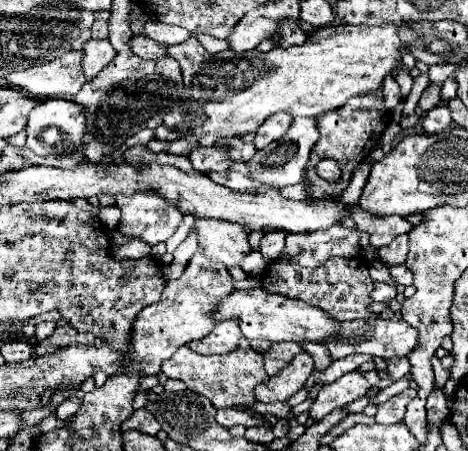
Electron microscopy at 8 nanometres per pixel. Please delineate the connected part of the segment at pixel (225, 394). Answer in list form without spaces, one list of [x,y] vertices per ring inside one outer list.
[[[180,347],[168,361],[162,365],[162,373],[170,379],[180,379],[188,385],[188,389],[206,395],[214,407],[248,407],[256,403],[254,389],[260,383],[268,383],[268,375],[264,371],[264,357],[254,349],[236,349],[228,355],[200,355],[194,353],[190,347]]]

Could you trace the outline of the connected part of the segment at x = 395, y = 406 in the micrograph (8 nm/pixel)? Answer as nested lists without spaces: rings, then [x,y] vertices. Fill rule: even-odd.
[[[410,389],[410,391],[404,391],[400,395],[394,395],[392,399],[388,399],[386,403],[378,405],[378,413],[376,413],[376,421],[382,423],[382,425],[392,425],[392,423],[400,423],[404,419],[404,413],[406,413],[406,405],[410,403],[410,399],[414,397],[416,393]]]

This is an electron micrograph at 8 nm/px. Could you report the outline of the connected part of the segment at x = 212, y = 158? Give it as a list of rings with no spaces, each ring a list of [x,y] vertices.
[[[242,137],[234,139],[220,139],[214,147],[198,147],[190,153],[190,161],[196,171],[210,173],[210,171],[228,171],[236,161],[250,161],[258,149],[254,143],[242,141]]]

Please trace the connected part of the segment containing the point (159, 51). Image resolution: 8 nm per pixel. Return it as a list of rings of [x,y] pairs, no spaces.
[[[132,37],[130,47],[140,59],[160,59],[160,55],[166,55],[166,47],[148,37]]]

